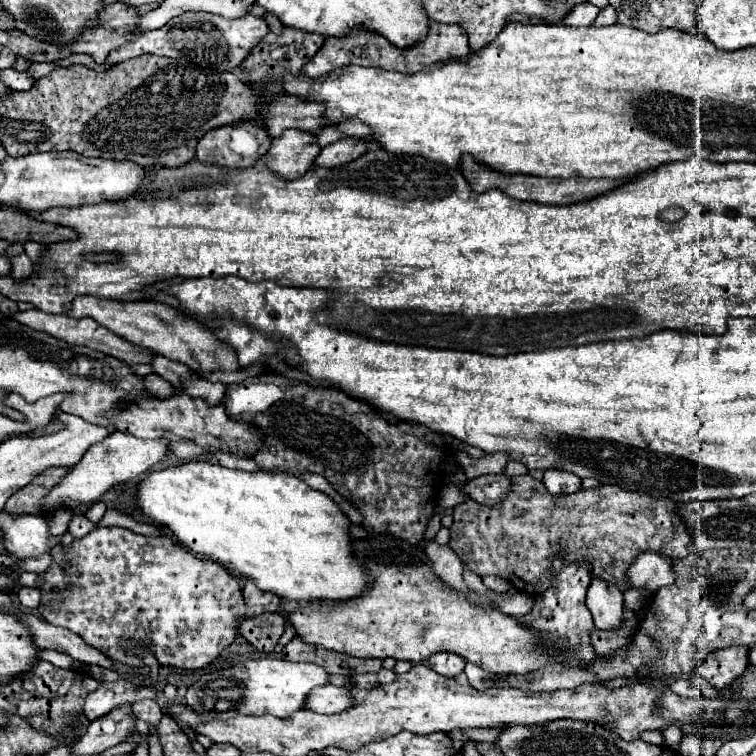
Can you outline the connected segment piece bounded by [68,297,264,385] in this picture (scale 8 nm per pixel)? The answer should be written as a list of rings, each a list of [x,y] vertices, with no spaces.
[[[76,297],[68,315],[74,315],[76,319],[92,317],[94,321],[98,321],[98,325],[112,329],[112,333],[128,339],[130,343],[152,349],[154,353],[164,355],[168,359],[180,361],[188,365],[194,373],[206,377],[208,381],[220,381],[224,385],[232,385],[252,375],[260,375],[264,371],[264,369],[244,369],[244,373],[240,373],[240,365],[236,365],[236,353],[232,353],[232,349],[224,349],[224,345],[216,345],[216,337],[212,337],[208,329],[196,325],[194,321],[184,321],[184,317],[180,317],[180,313],[174,307],[168,307],[162,303],[154,303],[154,301],[120,303],[110,299],[104,301],[100,297]]]

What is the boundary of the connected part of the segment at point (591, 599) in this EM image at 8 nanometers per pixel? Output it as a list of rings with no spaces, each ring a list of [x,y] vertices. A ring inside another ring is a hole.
[[[594,577],[588,587],[586,605],[594,615],[594,627],[598,629],[614,629],[622,621],[622,591],[600,579]]]

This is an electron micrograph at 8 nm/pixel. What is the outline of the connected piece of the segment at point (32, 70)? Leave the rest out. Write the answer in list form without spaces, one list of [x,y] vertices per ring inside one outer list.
[[[55,62],[31,63],[28,73],[36,80],[48,75],[53,69],[58,67],[60,67],[60,65]]]

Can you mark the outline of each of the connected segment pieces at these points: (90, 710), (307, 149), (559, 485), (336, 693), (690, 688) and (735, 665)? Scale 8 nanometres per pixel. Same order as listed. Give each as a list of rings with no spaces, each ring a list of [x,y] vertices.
[[[118,679],[118,681],[102,681],[102,685],[88,693],[86,701],[84,701],[84,715],[92,721],[96,717],[102,717],[106,715],[108,711],[120,707],[120,705],[126,705],[126,703],[132,703],[136,699],[154,699],[158,695],[158,689],[156,687],[138,687],[134,683],[130,683],[128,679]]]
[[[286,129],[280,137],[272,139],[266,153],[266,167],[284,179],[298,179],[312,167],[318,153],[320,147],[312,133]]]
[[[550,469],[544,471],[544,479],[542,483],[546,485],[548,493],[552,495],[566,495],[566,493],[576,493],[582,487],[580,477],[576,477],[574,473],[564,473],[558,469]]]
[[[324,685],[324,689],[316,689],[312,697],[308,697],[308,709],[314,713],[342,713],[356,705],[356,697],[346,687]]]
[[[676,679],[672,685],[670,685],[670,691],[674,691],[676,695],[680,697],[688,697],[688,699],[696,699],[700,695],[700,689],[690,683],[690,681],[684,681],[684,679]]]
[[[732,645],[728,649],[712,651],[700,665],[698,673],[716,689],[726,689],[748,667],[748,647]]]

